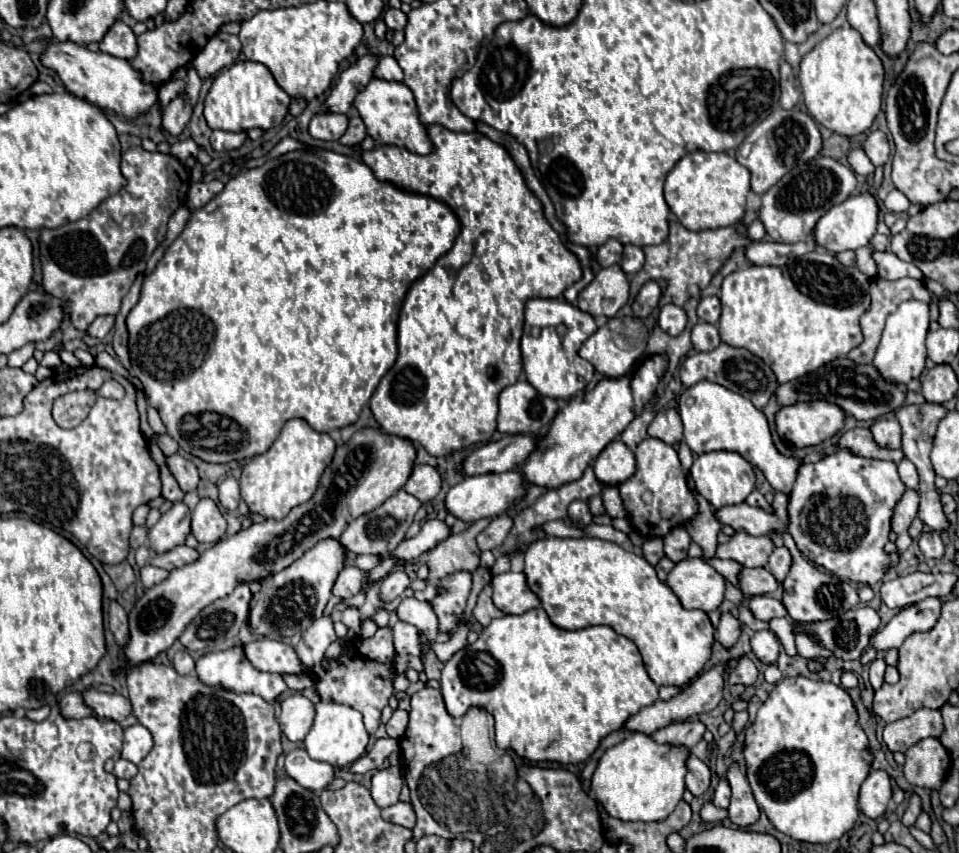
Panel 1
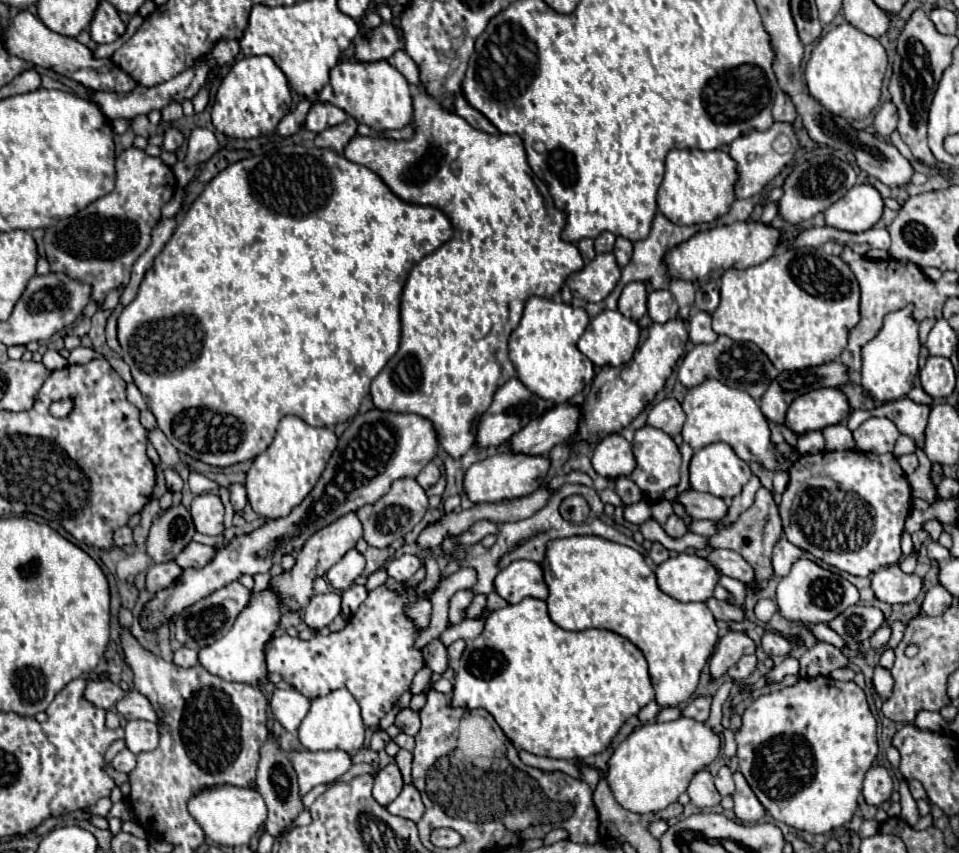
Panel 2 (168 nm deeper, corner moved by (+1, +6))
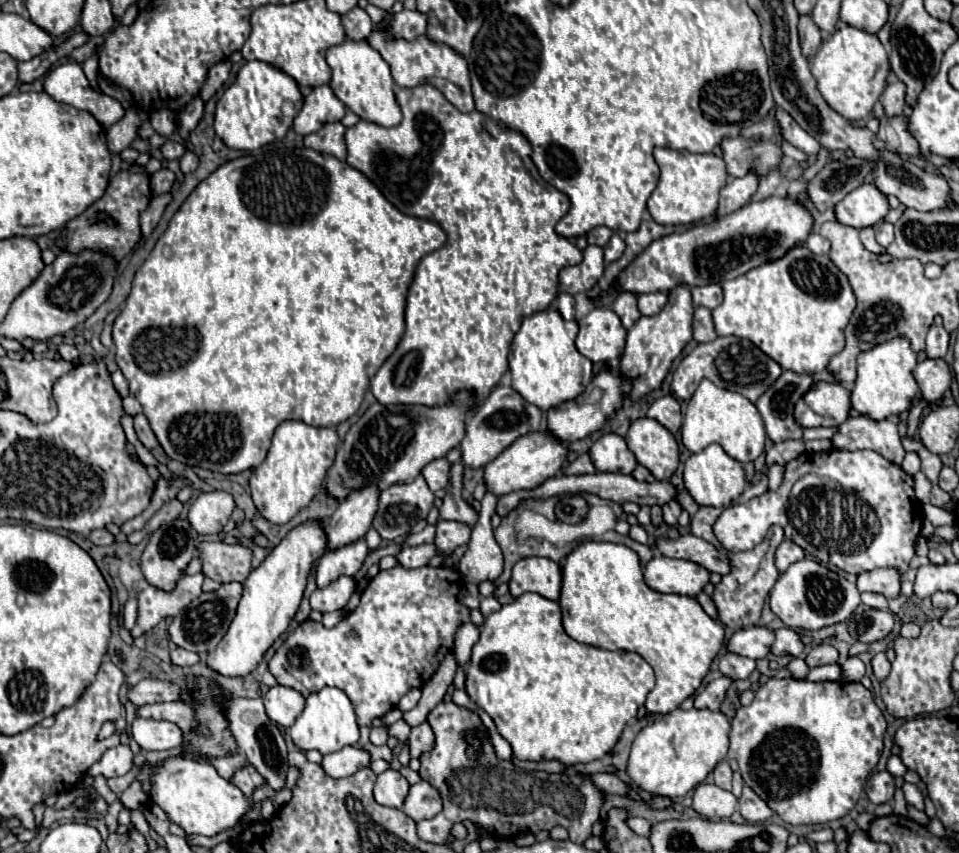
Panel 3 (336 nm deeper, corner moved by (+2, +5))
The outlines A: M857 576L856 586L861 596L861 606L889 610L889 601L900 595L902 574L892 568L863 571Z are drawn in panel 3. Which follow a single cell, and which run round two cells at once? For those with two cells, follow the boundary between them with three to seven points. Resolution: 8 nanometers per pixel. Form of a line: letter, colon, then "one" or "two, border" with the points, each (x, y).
A: two, border (860, 592), (865, 590), (868, 592), (879, 592), (888, 599)

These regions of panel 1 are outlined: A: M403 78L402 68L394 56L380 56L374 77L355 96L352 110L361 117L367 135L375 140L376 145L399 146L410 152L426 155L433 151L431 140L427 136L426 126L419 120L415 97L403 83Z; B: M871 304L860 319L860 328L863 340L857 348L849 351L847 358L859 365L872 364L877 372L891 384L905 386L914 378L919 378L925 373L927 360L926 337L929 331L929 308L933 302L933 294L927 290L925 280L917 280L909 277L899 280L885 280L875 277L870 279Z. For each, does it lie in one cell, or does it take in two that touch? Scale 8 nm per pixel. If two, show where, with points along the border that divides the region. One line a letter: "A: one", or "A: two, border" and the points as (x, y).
A: two, border (374, 77), (388, 80), (402, 81)
B: two, border (929, 304), (917, 299), (907, 299), (885, 319), (880, 339), (874, 350), (872, 363)

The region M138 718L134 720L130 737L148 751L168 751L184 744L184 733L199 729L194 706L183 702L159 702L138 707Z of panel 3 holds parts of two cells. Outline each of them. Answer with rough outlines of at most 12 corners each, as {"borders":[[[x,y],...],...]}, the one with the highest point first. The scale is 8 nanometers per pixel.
{"borders":[[[159,702],[138,707],[138,718],[172,721],[199,729],[194,706]],[[137,718],[129,733],[140,749],[184,744],[172,721]]]}

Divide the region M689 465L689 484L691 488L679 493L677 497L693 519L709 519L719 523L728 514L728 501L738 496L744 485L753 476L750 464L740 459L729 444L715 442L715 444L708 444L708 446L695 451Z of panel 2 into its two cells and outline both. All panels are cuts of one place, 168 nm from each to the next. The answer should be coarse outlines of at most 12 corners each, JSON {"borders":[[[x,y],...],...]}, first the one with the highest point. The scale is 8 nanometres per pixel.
{"borders":[[[724,442],[695,451],[691,489],[730,501],[753,476]],[[688,488],[677,497],[695,520],[719,523],[728,500]]]}

